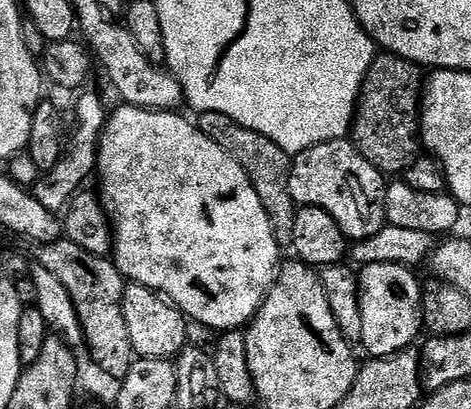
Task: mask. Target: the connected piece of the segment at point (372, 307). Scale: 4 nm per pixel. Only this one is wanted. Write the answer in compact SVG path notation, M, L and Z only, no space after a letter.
M372 264L360 270L360 312L364 328L360 345L370 358L393 358L402 350L413 347L414 337L422 324L422 286L413 269L396 264Z

